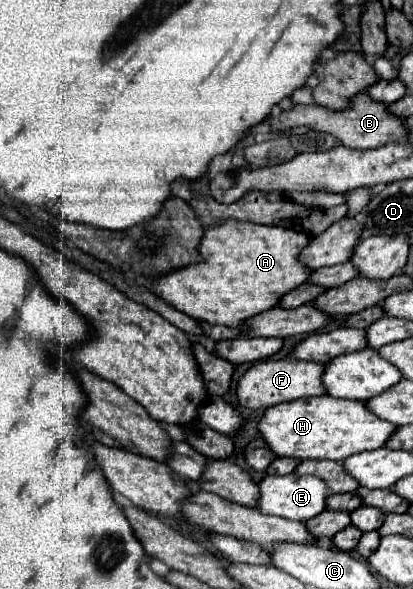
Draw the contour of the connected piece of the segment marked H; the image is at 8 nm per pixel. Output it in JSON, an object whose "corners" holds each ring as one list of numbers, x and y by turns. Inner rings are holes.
{"corners":[[330,395,306,397,266,409,260,425,262,439,278,457,294,459,346,459,362,451,386,447,396,425,374,415,366,403,336,399]]}

